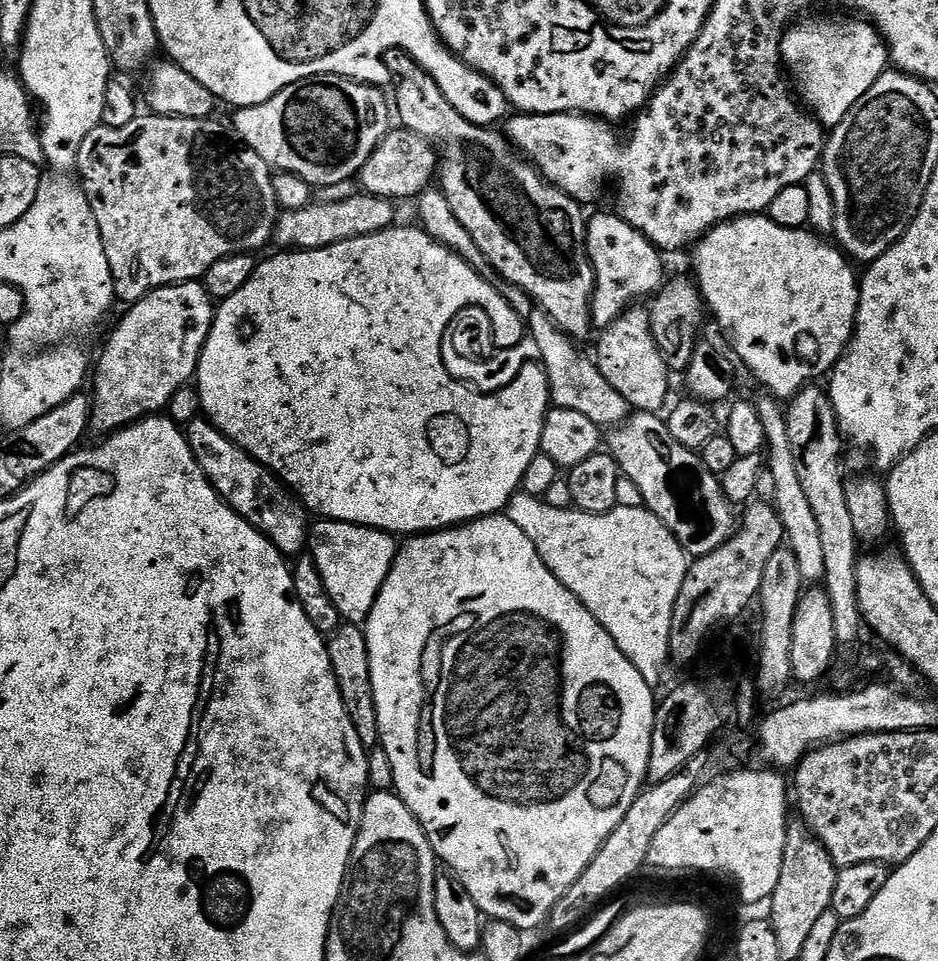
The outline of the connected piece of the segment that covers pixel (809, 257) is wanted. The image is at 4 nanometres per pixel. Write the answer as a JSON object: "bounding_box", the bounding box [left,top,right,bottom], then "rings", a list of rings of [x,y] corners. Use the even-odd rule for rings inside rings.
{"bounding_box":[692,214,860,398],"rings":[[[757,214],[755,216],[738,216],[735,220],[727,220],[725,224],[711,228],[705,236],[700,237],[694,248],[696,251],[692,256],[692,264],[696,267],[694,280],[703,296],[707,311],[711,315],[712,312],[716,315],[721,330],[728,335],[728,340],[732,343],[733,350],[736,351],[737,357],[735,356],[735,359],[737,361],[740,359],[773,392],[769,393],[776,398],[781,398],[780,396],[791,398],[801,388],[819,381],[816,380],[819,376],[821,378],[827,377],[840,357],[848,351],[848,345],[852,343],[852,334],[856,331],[856,311],[860,305],[858,272],[856,276],[855,270],[851,268],[853,265],[850,263],[849,257],[839,247],[833,246],[831,243],[828,245],[824,240],[827,239],[821,238],[815,231],[778,226],[778,222],[774,222],[768,215]]]}

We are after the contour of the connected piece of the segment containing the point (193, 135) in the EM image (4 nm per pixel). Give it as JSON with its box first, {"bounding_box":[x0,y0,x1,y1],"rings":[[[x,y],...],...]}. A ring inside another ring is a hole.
{"bounding_box":[76,115,278,306],"rings":[[[137,115],[136,119],[121,129],[112,129],[105,126],[95,128],[82,142],[82,150],[76,158],[76,168],[80,172],[79,179],[82,181],[84,193],[88,195],[88,201],[92,207],[94,218],[98,222],[98,230],[102,234],[102,246],[106,250],[106,258],[110,262],[110,270],[114,278],[117,297],[125,300],[125,305],[131,306],[137,300],[141,300],[146,294],[150,294],[155,288],[165,288],[168,284],[187,284],[199,281],[218,262],[227,256],[237,256],[243,252],[249,254],[259,253],[259,248],[264,248],[273,243],[276,234],[276,223],[278,217],[278,205],[276,203],[273,169],[258,154],[254,154],[251,146],[243,140],[230,134],[230,128],[219,124],[216,118],[206,120],[195,120],[185,116]]]}

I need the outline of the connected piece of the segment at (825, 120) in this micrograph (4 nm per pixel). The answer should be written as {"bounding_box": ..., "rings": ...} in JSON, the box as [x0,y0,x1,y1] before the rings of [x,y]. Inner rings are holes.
{"bounding_box":[780,18,890,130],"rings":[[[863,18],[808,19],[793,23],[785,32],[780,59],[787,75],[794,81],[795,91],[803,107],[825,129],[831,130],[840,125],[846,114],[850,114],[862,94],[866,94],[866,90],[878,82],[880,75],[889,67],[890,53],[880,31]]]}

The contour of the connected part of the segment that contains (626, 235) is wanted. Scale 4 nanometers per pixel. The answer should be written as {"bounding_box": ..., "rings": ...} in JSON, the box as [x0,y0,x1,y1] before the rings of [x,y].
{"bounding_box":[587,212,666,326],"rings":[[[600,212],[593,220],[591,217],[587,221],[588,257],[596,271],[596,293],[592,296],[592,322],[596,326],[613,324],[623,312],[628,311],[633,302],[640,302],[643,296],[647,298],[656,296],[666,283],[665,257],[660,249],[655,248],[637,228],[630,226],[630,222],[626,222],[623,216],[612,212]]]}

